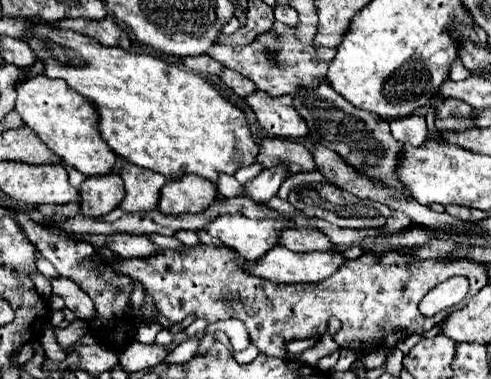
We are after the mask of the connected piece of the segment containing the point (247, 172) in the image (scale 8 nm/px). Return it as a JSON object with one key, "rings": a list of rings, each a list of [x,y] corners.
{"rings":[[[253,163],[251,167],[241,167],[241,169],[237,169],[237,171],[235,171],[235,179],[237,179],[241,185],[245,185],[249,179],[257,177],[259,171],[263,171],[263,167],[257,165],[257,163]]]}

